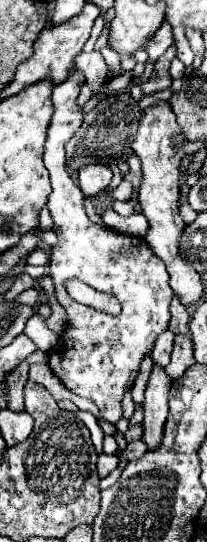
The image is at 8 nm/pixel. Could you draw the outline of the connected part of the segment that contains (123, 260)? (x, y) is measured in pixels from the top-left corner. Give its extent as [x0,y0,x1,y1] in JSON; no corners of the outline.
[43,71,173,423]

